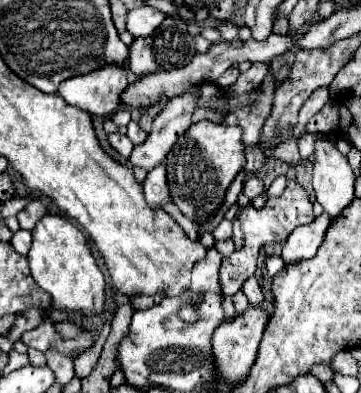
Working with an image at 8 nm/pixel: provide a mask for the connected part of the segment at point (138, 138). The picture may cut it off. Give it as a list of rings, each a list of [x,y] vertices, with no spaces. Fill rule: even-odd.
[[[129,122],[129,130],[127,130],[127,136],[129,136],[129,140],[135,144],[135,146],[139,146],[139,144],[143,144],[143,140],[147,138],[147,134],[139,128],[139,124],[137,122]]]

